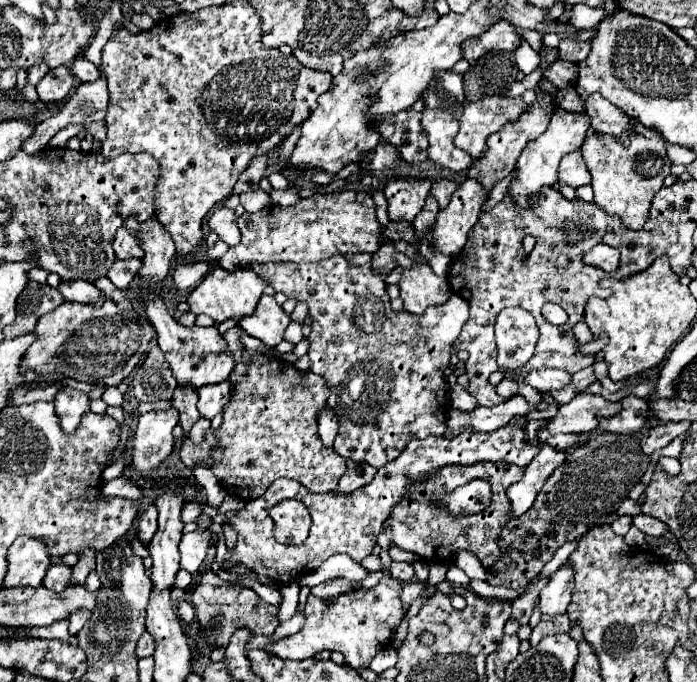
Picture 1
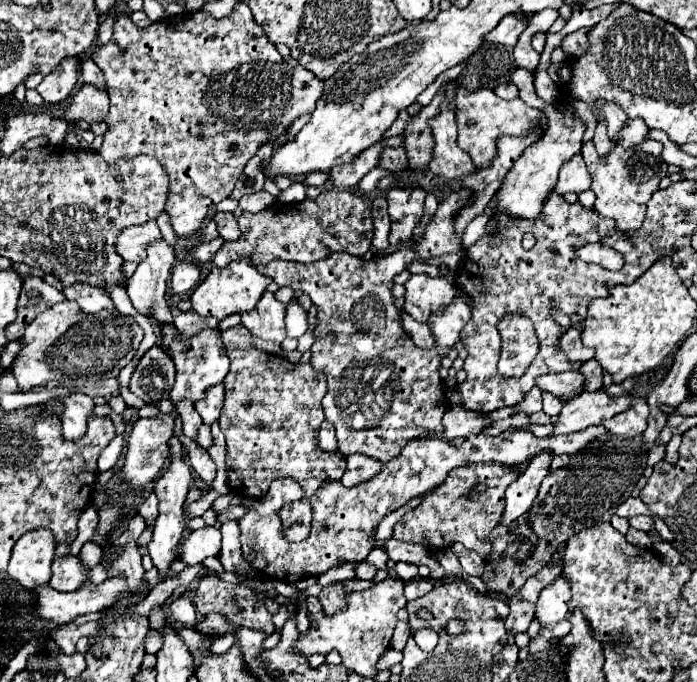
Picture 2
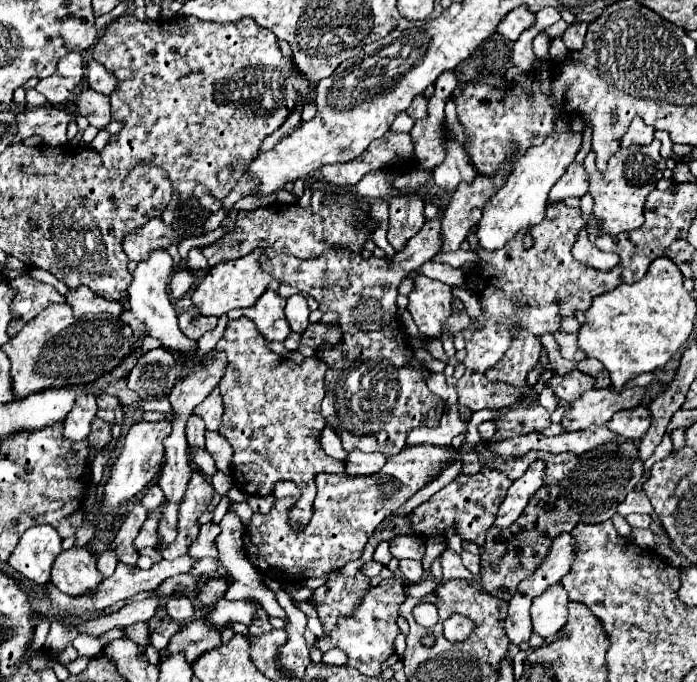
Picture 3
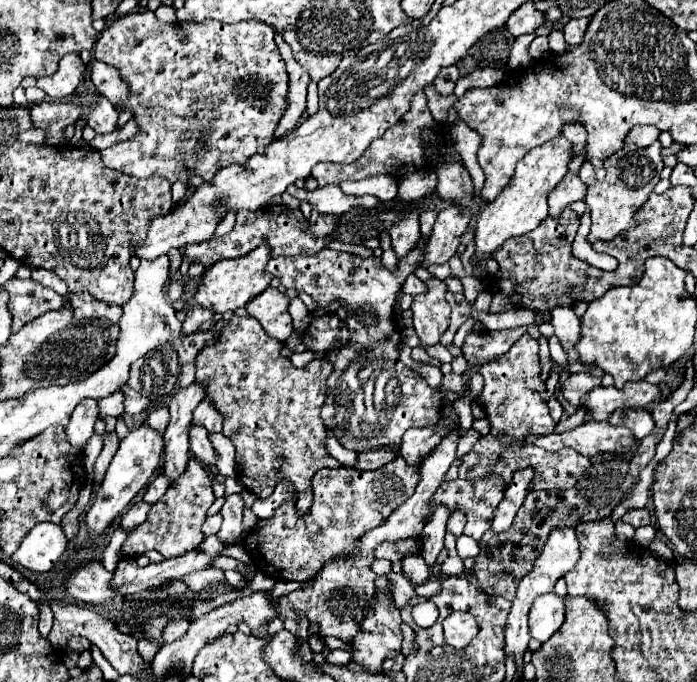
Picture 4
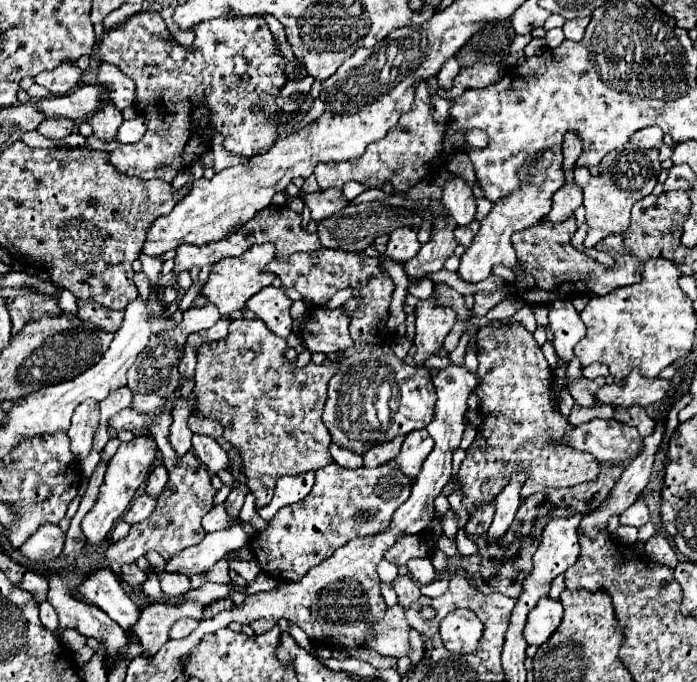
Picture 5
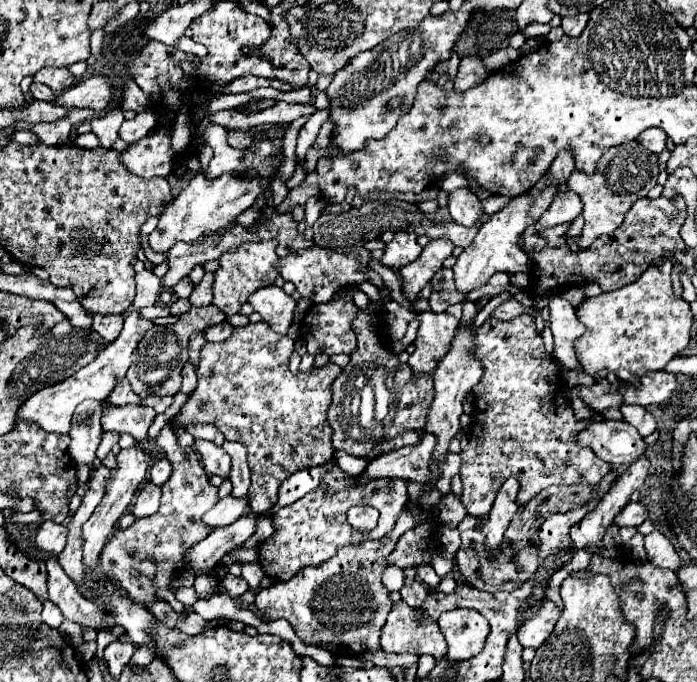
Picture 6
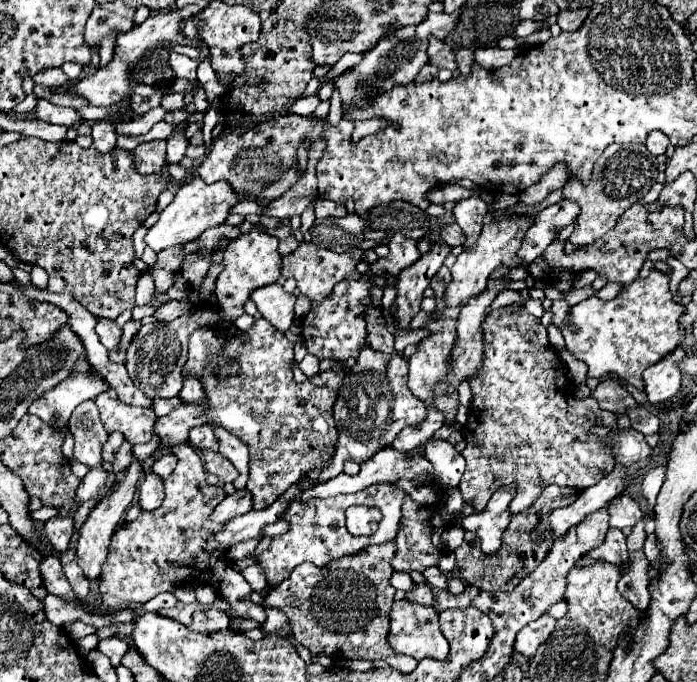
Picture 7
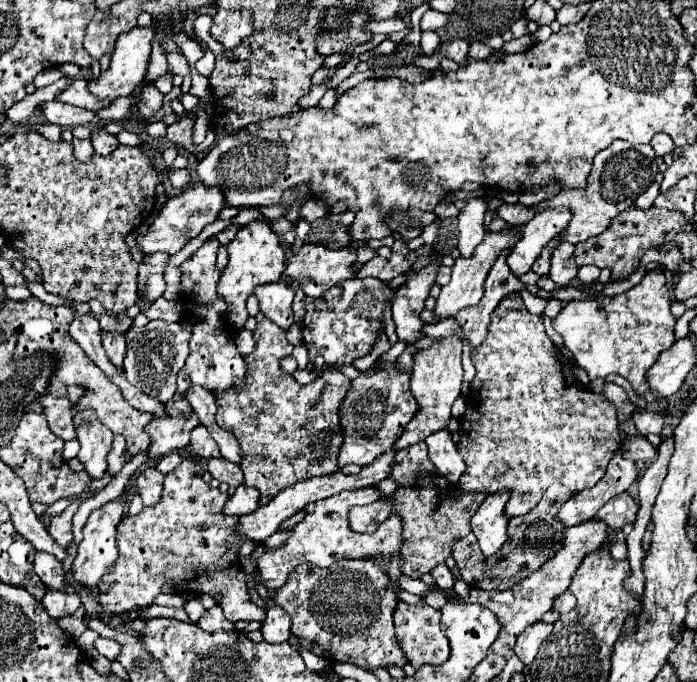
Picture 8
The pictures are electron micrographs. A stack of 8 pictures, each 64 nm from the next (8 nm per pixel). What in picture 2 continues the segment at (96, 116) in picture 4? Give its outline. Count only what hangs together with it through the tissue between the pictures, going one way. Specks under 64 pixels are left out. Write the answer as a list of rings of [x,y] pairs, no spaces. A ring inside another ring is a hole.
[[[84,84],[70,100],[70,106],[64,112],[62,120],[72,122],[74,118],[86,122],[102,122],[106,114],[108,114],[108,92],[92,84]]]

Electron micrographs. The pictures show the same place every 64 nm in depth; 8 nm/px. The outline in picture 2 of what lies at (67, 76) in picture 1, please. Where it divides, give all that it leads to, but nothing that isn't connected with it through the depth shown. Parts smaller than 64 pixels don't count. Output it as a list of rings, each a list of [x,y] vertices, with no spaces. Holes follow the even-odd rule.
[[[72,58],[64,60],[54,72],[44,76],[36,90],[44,98],[44,102],[56,104],[70,96],[76,82],[78,82],[78,58]]]

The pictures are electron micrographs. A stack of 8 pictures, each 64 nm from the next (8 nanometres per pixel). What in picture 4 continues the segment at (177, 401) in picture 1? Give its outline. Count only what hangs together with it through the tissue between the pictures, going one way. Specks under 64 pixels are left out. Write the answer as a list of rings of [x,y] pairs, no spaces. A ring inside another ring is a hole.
[[[198,424],[190,426],[190,450],[202,464],[212,464],[214,466],[216,460],[218,460],[204,426],[198,426]]]

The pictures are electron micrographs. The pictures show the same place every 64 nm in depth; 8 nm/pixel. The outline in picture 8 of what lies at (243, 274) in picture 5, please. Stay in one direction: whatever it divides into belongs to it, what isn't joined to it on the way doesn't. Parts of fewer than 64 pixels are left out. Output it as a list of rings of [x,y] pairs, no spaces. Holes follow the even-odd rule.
[[[252,222],[248,226],[242,226],[234,240],[228,244],[228,266],[220,276],[216,292],[228,306],[228,324],[234,330],[242,330],[244,322],[248,320],[246,298],[252,294],[252,290],[260,284],[280,280],[284,272],[284,256],[286,254],[278,242],[278,236],[270,230],[268,222]]]

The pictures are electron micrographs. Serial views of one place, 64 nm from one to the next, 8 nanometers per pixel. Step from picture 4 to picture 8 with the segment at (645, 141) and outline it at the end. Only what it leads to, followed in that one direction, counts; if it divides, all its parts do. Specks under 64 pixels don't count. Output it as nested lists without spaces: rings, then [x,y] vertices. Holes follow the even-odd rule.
[[[656,134],[656,136],[652,136],[650,146],[656,152],[656,156],[664,156],[664,154],[670,154],[674,150],[672,138],[668,134]]]

